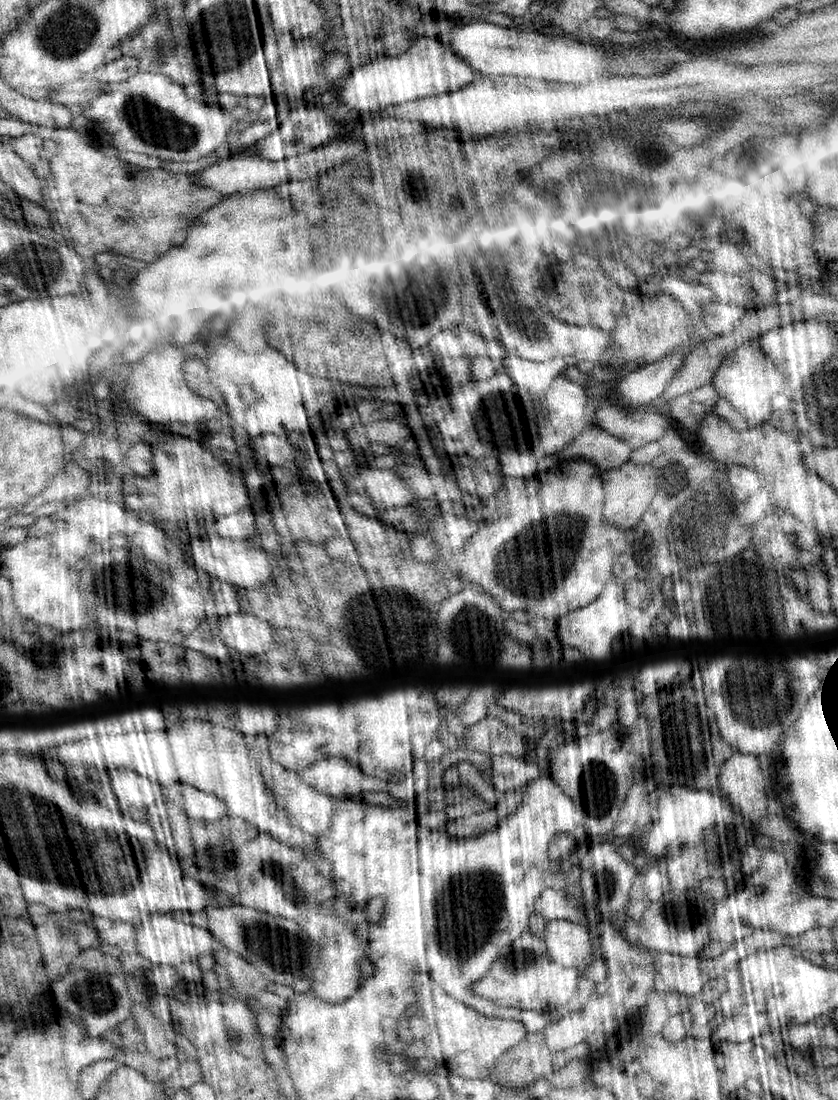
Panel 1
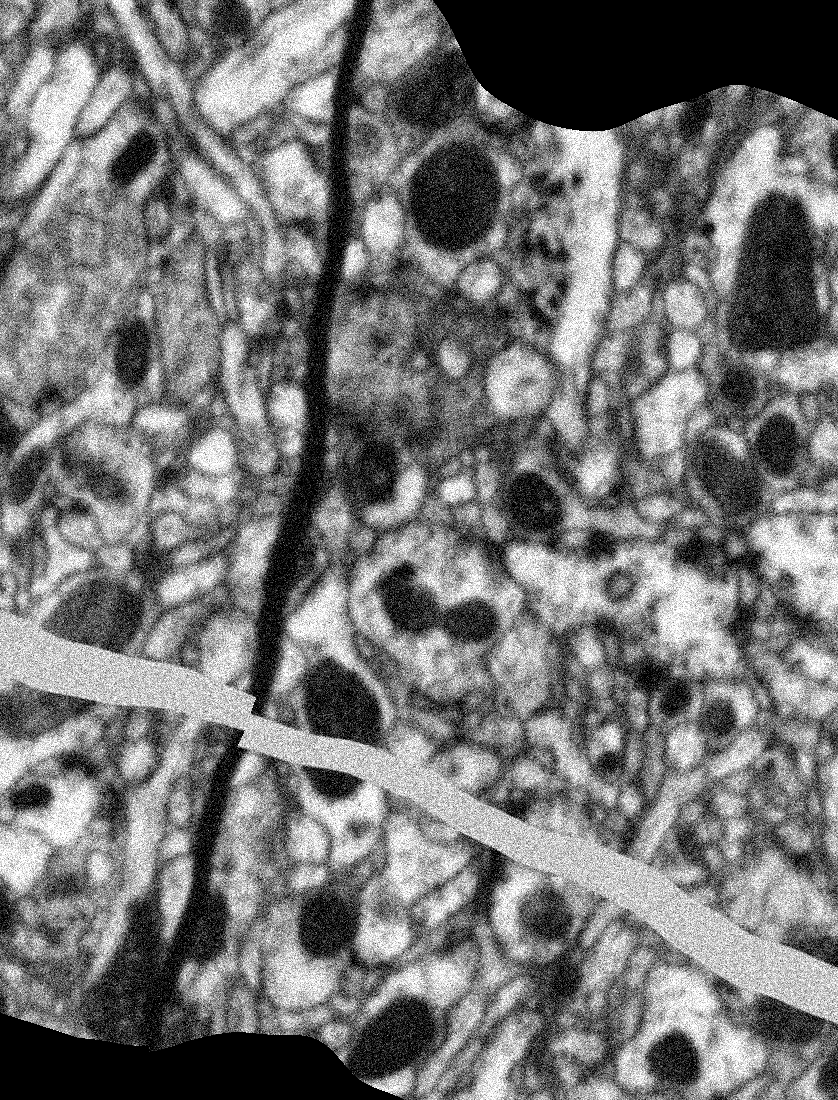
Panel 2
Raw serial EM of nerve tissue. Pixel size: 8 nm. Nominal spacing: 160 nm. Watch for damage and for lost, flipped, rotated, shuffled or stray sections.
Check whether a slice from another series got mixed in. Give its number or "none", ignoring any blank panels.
none

